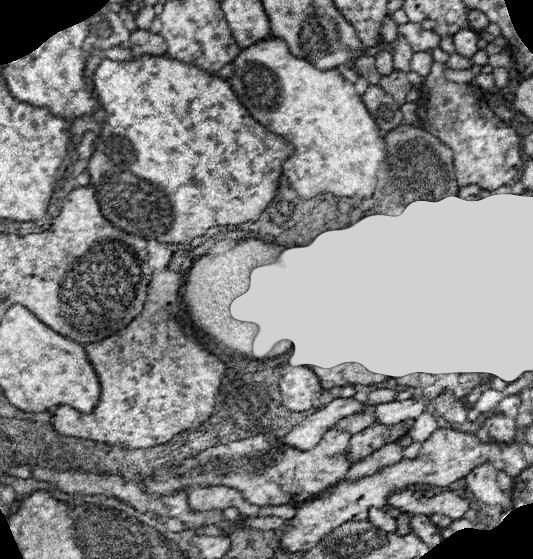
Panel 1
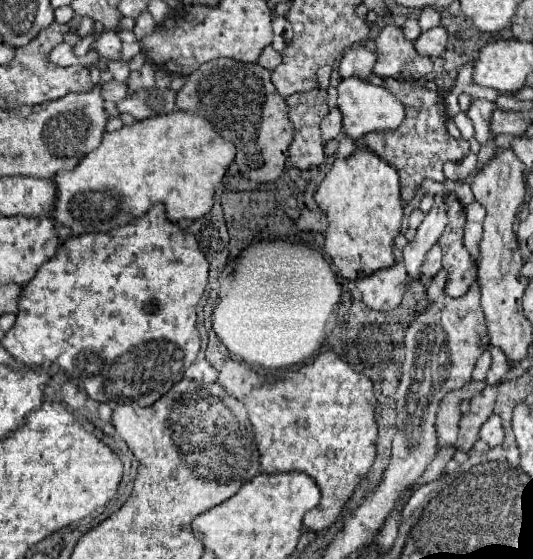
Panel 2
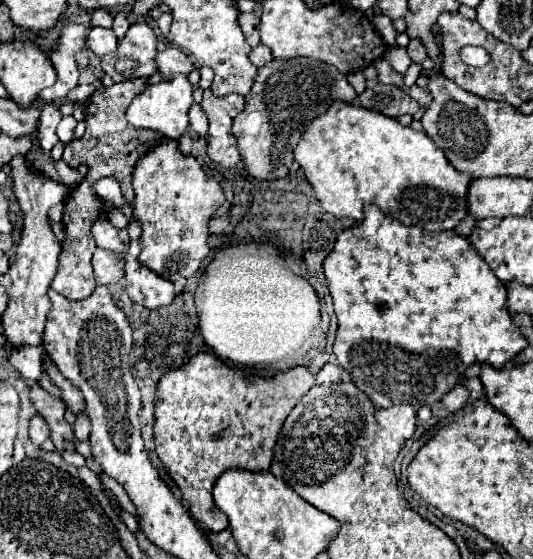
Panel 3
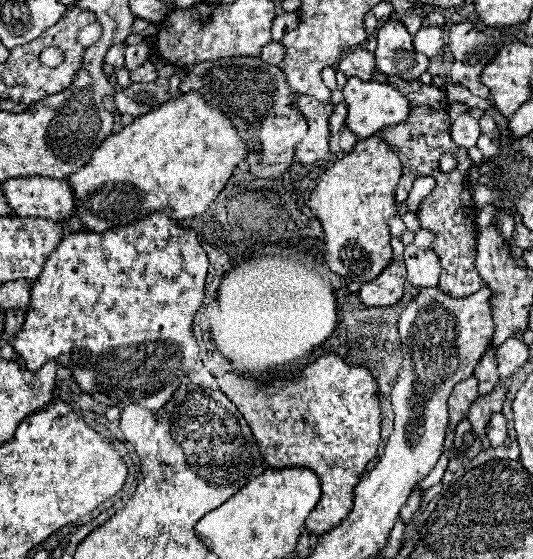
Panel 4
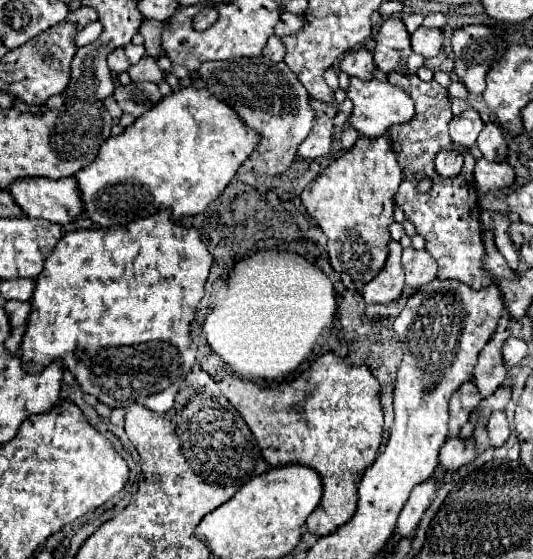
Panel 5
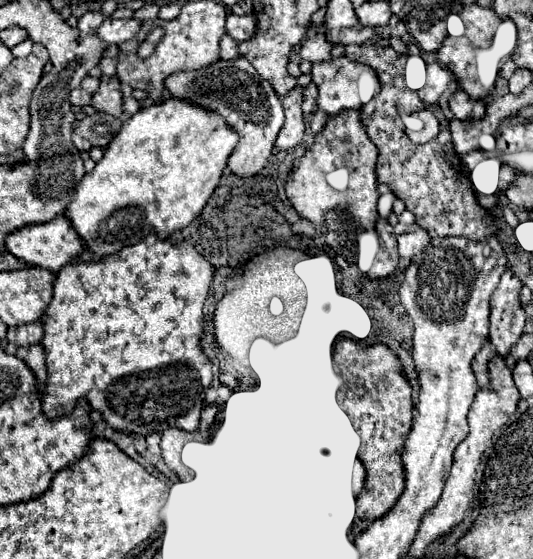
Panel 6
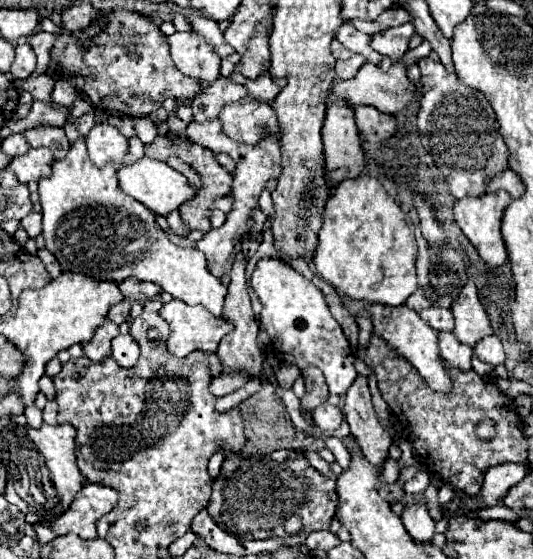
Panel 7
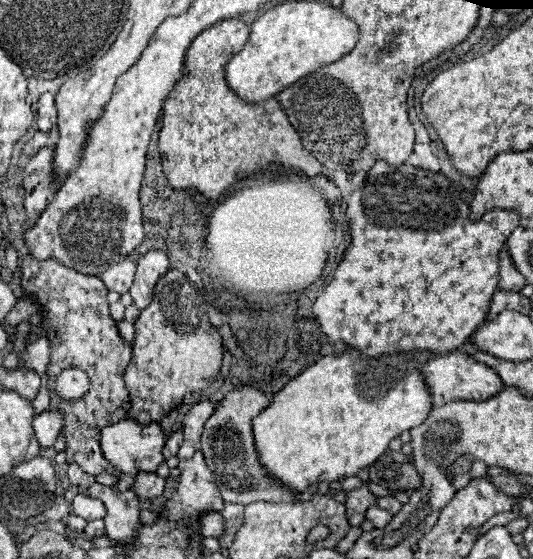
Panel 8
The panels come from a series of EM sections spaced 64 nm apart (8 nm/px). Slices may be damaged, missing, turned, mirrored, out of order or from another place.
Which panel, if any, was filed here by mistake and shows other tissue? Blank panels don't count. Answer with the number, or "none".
7

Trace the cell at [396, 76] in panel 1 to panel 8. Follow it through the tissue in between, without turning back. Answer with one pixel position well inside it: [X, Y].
[358, 499]

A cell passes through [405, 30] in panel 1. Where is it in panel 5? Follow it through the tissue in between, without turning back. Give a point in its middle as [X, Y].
[117, 62]

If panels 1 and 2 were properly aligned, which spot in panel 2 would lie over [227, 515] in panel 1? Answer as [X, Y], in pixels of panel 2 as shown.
[468, 408]

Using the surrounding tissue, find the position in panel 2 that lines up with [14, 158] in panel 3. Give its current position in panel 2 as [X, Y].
[518, 158]

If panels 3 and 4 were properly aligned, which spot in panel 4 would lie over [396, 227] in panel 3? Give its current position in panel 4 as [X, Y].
[136, 227]

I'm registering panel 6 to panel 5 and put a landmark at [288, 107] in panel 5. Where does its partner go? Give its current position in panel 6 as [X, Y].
[253, 106]

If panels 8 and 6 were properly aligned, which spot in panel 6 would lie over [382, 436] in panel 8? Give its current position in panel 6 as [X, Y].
[111, 162]

